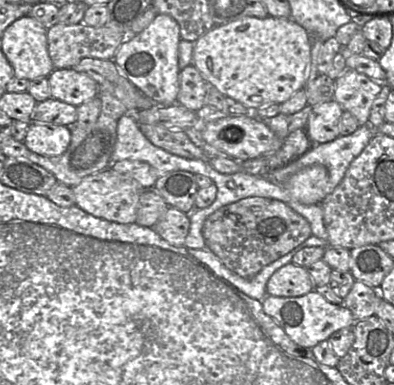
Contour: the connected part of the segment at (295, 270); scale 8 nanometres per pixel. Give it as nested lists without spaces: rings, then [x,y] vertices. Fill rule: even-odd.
[[[289,263],[269,278],[266,292],[276,297],[299,297],[313,291],[315,287],[305,267]]]

